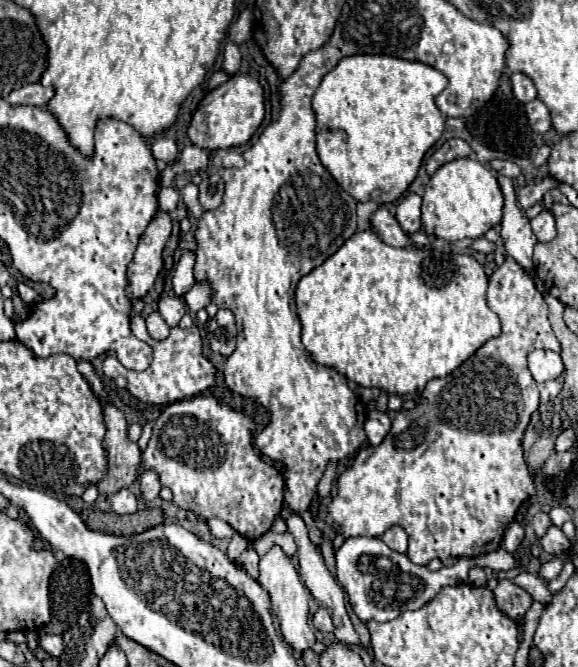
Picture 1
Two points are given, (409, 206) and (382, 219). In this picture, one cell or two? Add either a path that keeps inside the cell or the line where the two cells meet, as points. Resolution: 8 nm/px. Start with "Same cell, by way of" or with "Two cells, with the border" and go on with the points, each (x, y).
Two cells, with the border (393, 211), (396, 216), (397, 222), (400, 224), (400, 227), (402, 228), (402, 231), (405, 231), (407, 234), (409, 234)

